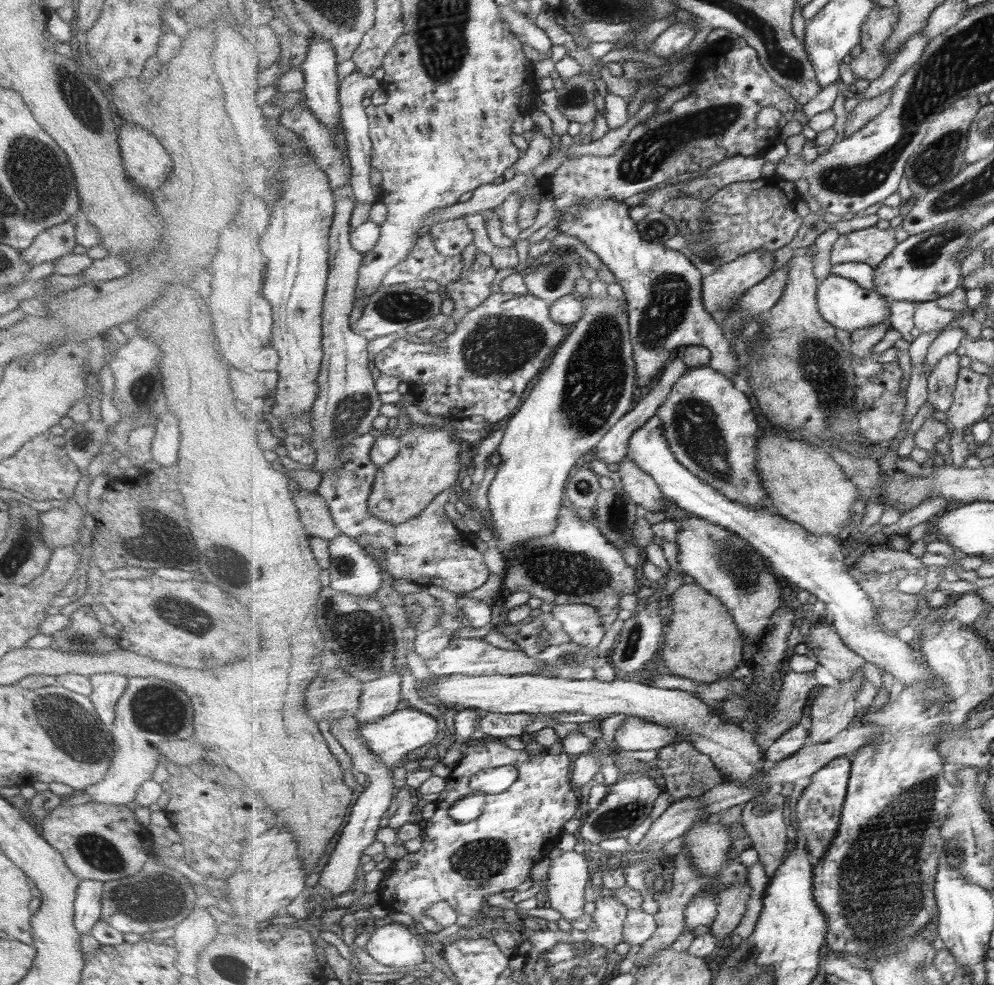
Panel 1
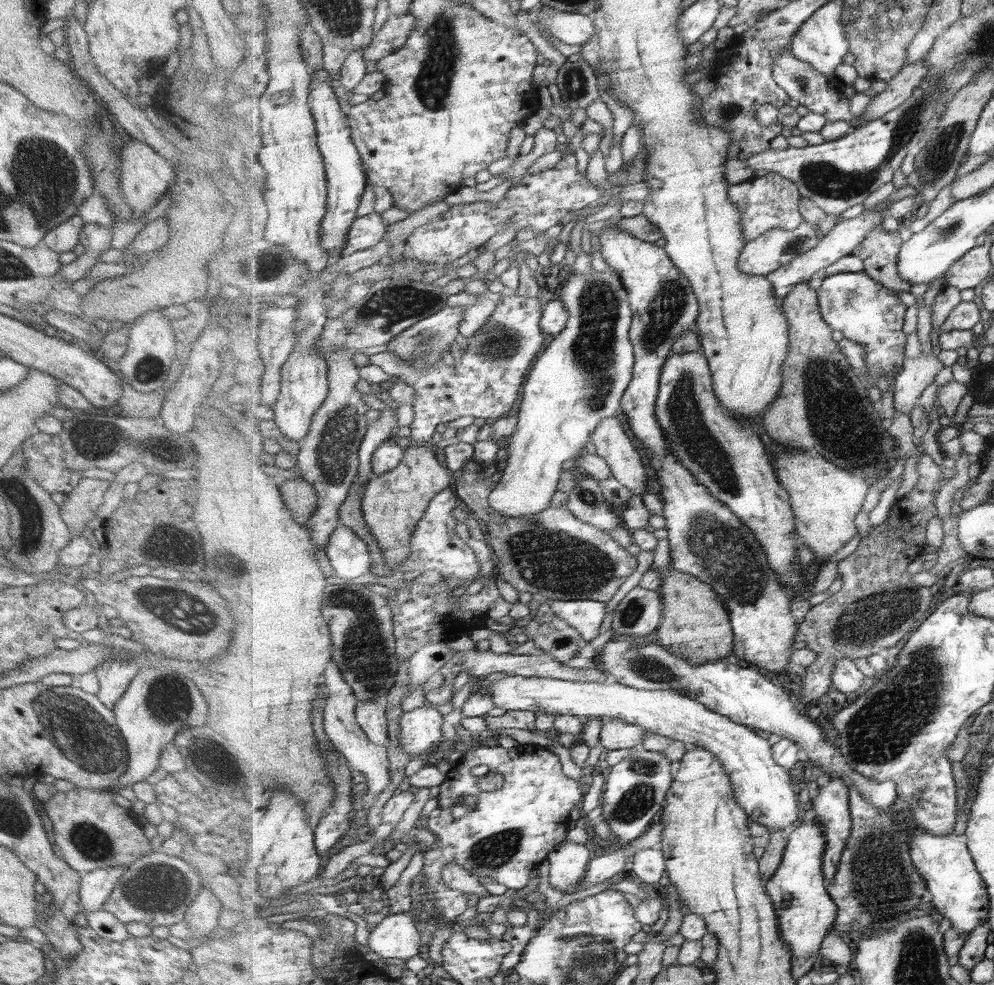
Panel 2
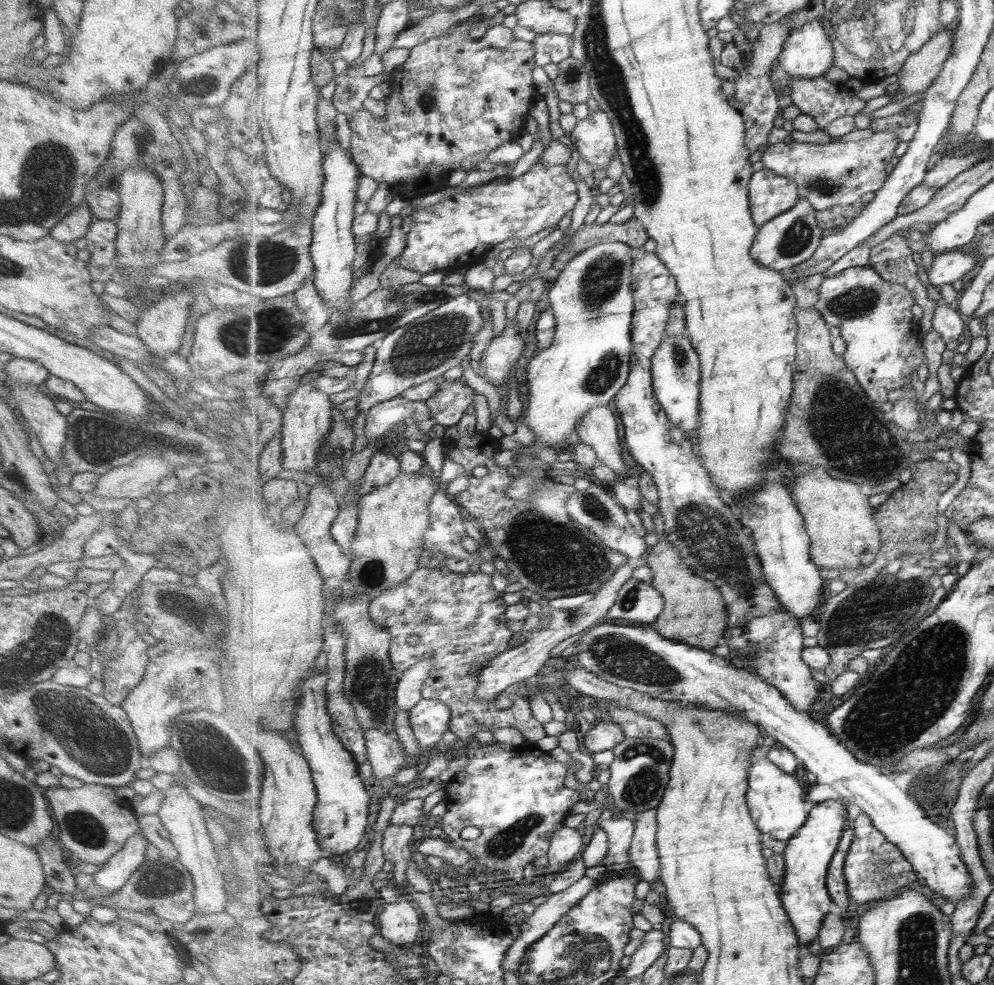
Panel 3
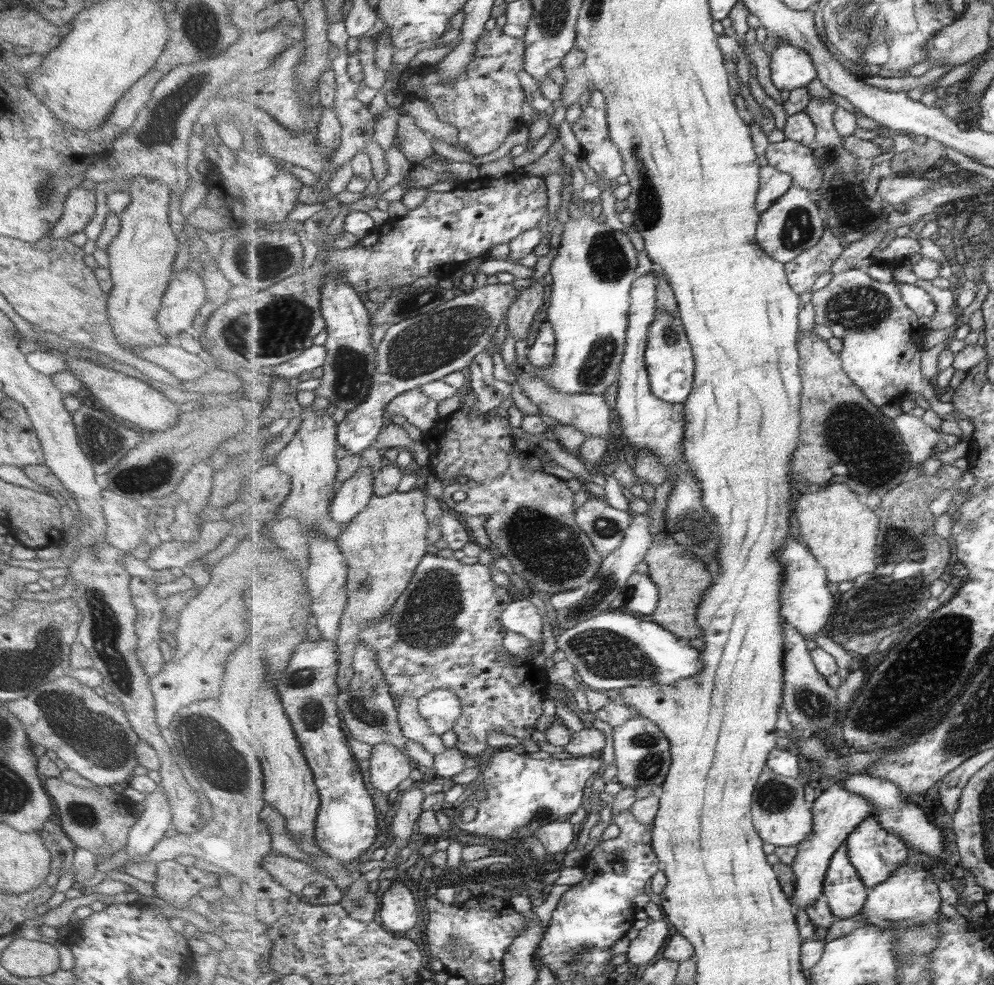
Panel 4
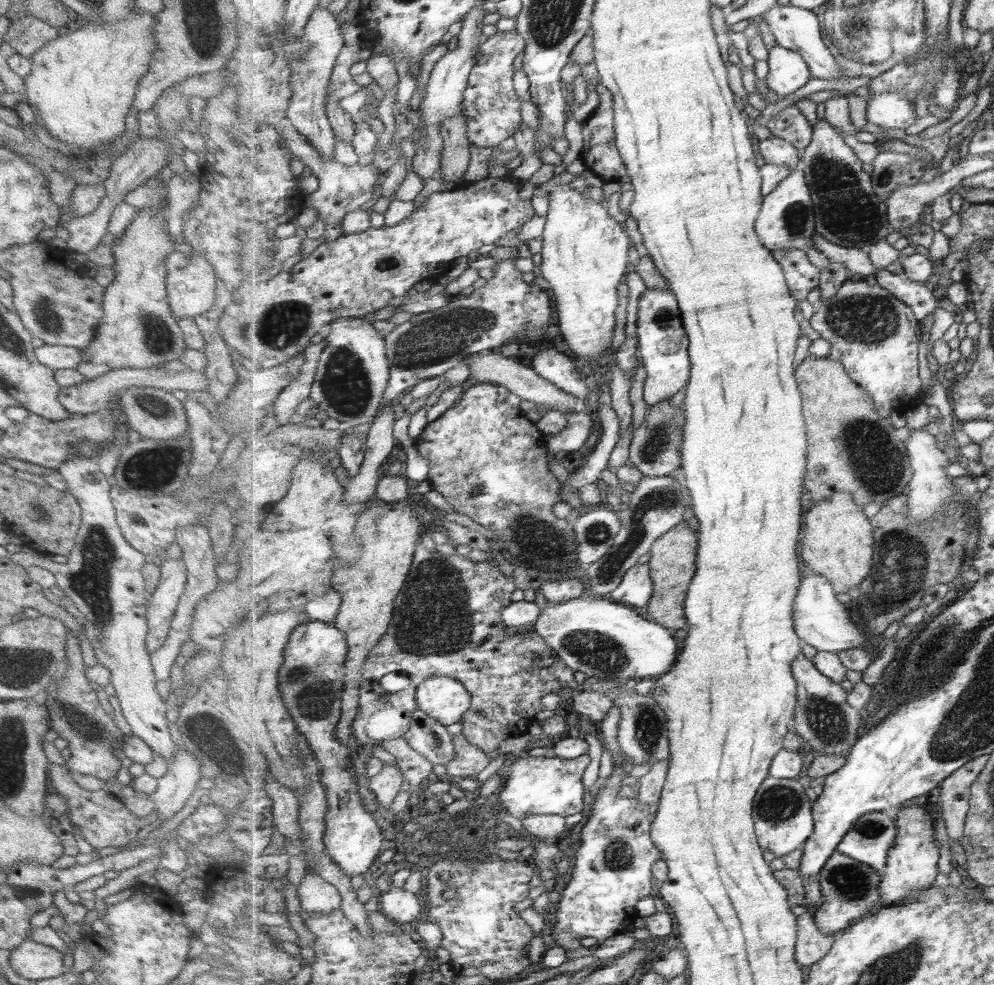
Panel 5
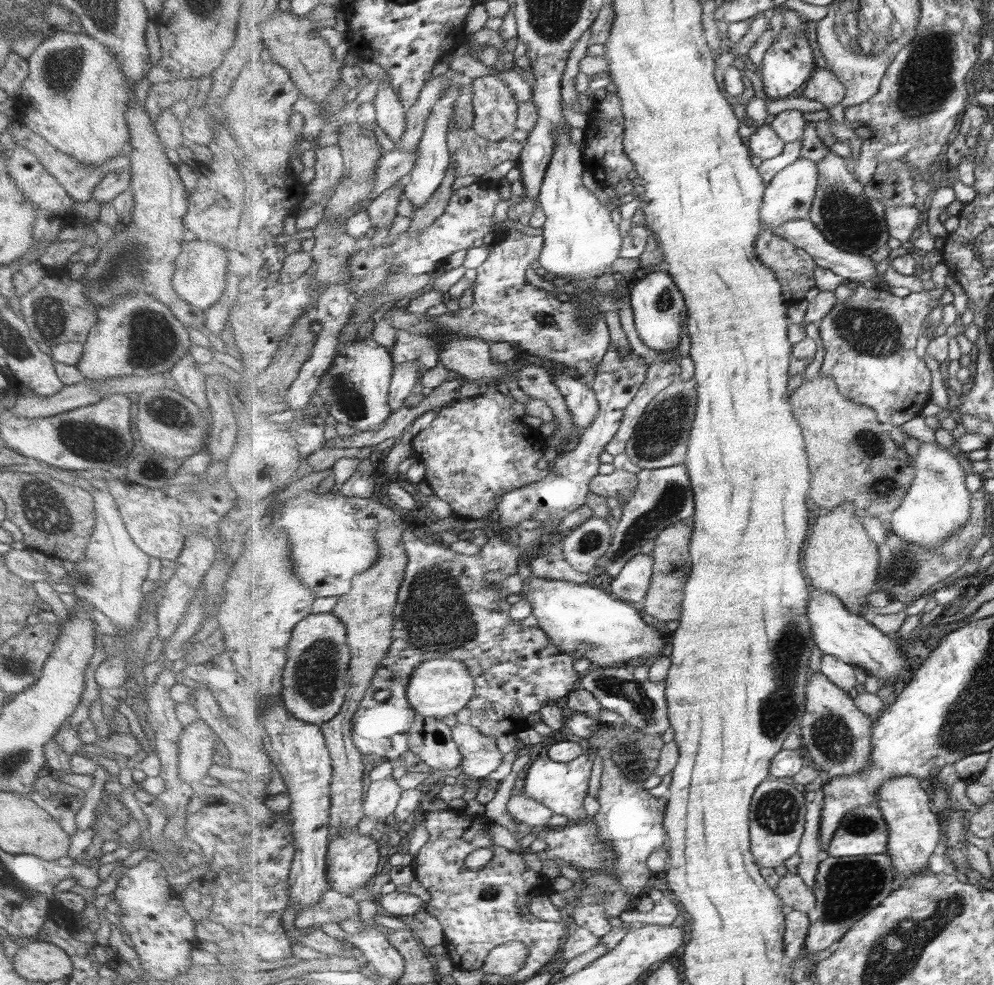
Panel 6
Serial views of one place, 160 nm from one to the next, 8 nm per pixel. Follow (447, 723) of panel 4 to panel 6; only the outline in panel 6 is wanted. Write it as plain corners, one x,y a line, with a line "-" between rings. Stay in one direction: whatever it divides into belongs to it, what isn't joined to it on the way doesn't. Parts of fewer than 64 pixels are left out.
434,658
422,662
411,673
407,699
418,714
442,720
467,708
476,694
476,680
469,667
459,659

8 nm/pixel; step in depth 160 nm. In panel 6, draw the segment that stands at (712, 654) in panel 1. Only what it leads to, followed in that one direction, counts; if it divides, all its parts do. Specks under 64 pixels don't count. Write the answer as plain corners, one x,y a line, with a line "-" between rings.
679,521
660,532
655,539
655,548
651,552
655,559
654,575
643,601
643,613
651,619
671,622
680,620
685,598
685,585
692,573
692,555
690,542
694,533
694,525
690,521

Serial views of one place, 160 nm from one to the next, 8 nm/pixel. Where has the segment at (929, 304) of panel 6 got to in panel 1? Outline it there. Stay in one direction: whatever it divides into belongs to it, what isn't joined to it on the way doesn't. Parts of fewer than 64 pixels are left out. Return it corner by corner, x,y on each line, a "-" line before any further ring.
829,274
817,290
818,307
827,322
849,333
883,324
890,318
890,302
875,289
867,290
849,278

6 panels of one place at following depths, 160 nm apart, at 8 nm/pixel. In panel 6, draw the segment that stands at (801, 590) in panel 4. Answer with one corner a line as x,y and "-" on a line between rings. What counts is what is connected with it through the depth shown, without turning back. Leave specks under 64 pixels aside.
812,588
808,613
817,648
824,654
836,656
847,664
862,666
868,674
878,676
887,684
897,682
897,676
901,676
909,656
901,652
901,646
896,642
895,637
885,634
866,616
853,614
832,592
820,592

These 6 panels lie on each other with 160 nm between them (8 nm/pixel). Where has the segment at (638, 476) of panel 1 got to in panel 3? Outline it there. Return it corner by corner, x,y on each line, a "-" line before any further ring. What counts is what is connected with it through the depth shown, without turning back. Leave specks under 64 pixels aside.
609,406
592,408
576,424
576,434
580,440
595,449
598,458
621,476
635,472
625,465
621,438
619,438
619,418

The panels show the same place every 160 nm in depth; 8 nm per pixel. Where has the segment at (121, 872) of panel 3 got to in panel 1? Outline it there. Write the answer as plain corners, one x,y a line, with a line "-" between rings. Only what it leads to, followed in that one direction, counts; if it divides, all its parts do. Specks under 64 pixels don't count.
80,880
78,882
73,908
73,926
79,934
88,934
101,912
102,882

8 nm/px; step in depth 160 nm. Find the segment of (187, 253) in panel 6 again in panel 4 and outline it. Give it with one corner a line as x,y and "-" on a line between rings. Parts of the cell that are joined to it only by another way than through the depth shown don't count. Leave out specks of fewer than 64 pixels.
189,268
174,272
163,293
159,311
155,313
158,331
166,340
175,333
189,331
204,301
205,288
200,276

